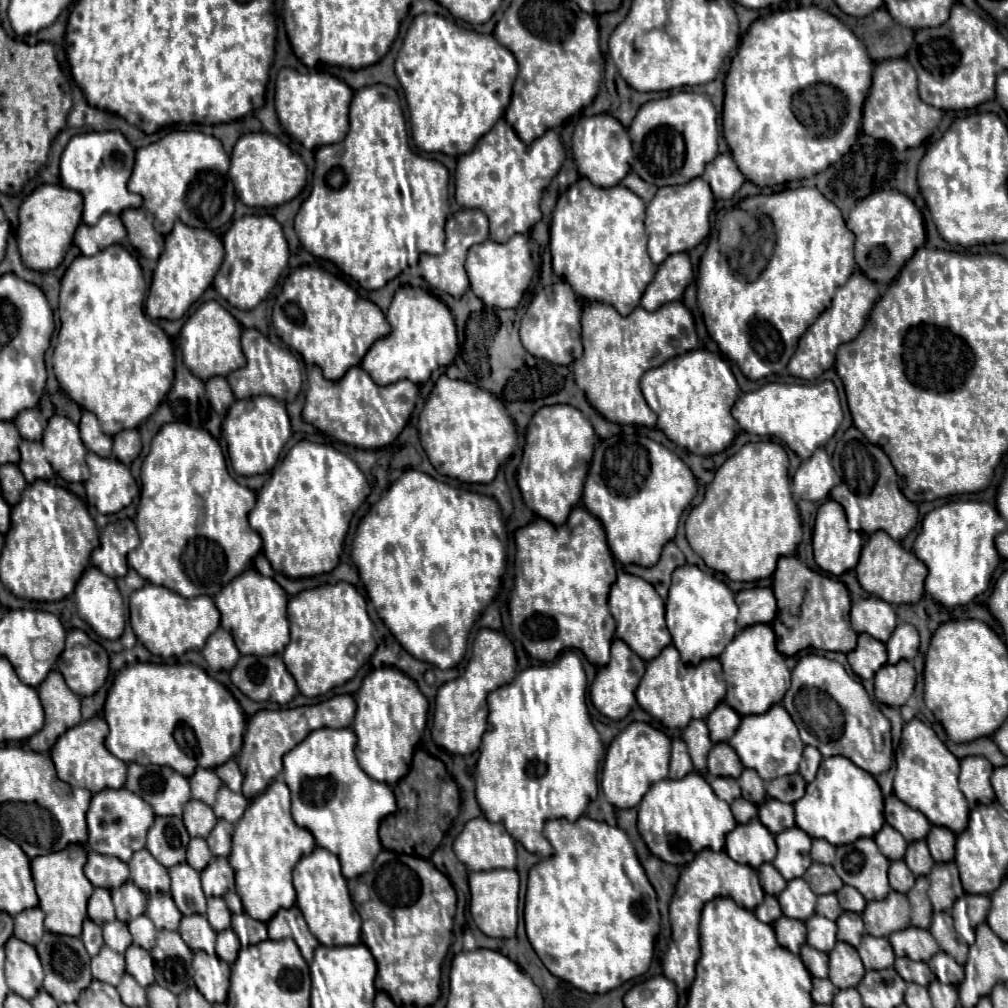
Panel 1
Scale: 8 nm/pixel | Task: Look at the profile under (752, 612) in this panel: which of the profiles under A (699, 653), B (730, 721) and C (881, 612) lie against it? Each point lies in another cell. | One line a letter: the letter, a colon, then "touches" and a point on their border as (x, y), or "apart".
A: touches (737, 611)
B: apart
C: apart

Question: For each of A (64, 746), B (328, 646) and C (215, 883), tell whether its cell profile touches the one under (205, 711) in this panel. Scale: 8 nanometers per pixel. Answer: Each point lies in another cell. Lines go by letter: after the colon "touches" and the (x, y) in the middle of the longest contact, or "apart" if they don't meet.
A: touches (106, 745)
B: apart
C: apart

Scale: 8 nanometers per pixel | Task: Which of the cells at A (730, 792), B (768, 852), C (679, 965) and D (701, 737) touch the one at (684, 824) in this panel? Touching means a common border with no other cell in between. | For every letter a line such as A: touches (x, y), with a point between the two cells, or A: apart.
A: touches (714, 791)
B: touches (726, 835)
C: touches (699, 852)
D: touches (699, 772)

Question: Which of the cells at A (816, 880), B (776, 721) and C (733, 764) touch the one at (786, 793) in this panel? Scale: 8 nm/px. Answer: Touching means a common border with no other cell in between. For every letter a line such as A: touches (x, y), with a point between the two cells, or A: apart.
A: apart
B: touches (781, 776)
C: apart

